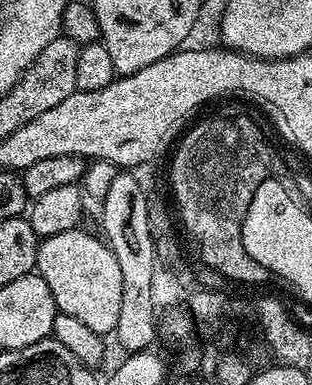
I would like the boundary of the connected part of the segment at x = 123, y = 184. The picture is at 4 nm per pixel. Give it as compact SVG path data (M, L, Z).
M118 171L112 176L112 187L108 187L105 197L101 198L102 229L105 240L116 255L116 263L120 263L120 319L116 319L113 336L118 337L118 345L126 349L127 354L140 353L151 348L154 336L159 336L160 321L151 319L150 285L151 260L150 251L154 241L150 237L148 227L148 207L145 192L140 189L130 171Z

